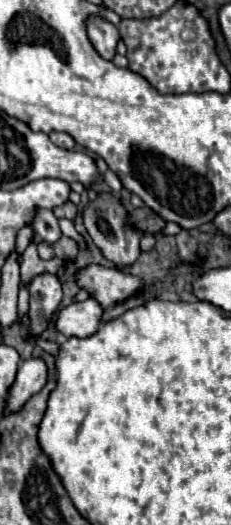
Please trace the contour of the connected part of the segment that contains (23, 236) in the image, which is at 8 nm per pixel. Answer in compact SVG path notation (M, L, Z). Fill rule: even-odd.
M24 225L24 229L20 229L18 241L16 241L16 249L18 249L18 257L20 257L20 259L22 259L22 253L24 253L24 249L28 247L28 243L30 243L30 239L32 239L32 235L34 235L32 225Z

